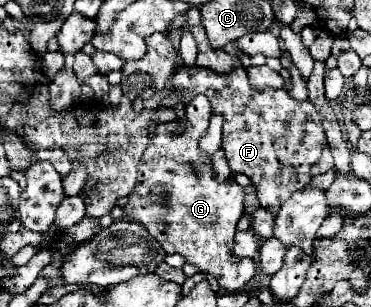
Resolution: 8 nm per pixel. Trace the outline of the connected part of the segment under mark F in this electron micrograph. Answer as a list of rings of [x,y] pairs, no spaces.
[[[185,65],[177,67],[175,77],[173,77],[173,93],[169,93],[161,101],[161,107],[175,107],[177,103],[189,105],[191,99],[195,99],[197,95],[205,95],[209,99],[211,113],[223,115],[223,143],[221,145],[223,145],[225,159],[227,159],[231,171],[247,175],[257,189],[257,199],[259,199],[261,207],[265,207],[271,215],[277,215],[279,207],[291,197],[291,193],[309,185],[309,181],[311,181],[309,169],[319,159],[323,147],[327,145],[325,131],[323,131],[317,109],[309,101],[291,99],[285,89],[253,87],[249,83],[247,71],[241,65],[233,67],[229,73],[215,73],[215,71],[185,67]]]

